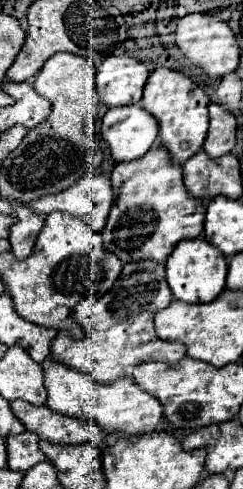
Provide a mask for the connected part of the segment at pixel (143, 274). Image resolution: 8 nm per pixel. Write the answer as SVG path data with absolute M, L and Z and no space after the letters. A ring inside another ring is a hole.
M127 263L123 265L123 271L111 291L107 291L101 299L87 297L75 307L75 317L83 325L85 337L75 341L71 339L69 331L59 331L51 341L49 359L81 373L89 373L103 385L109 385L123 375L131 375L137 365L147 361L163 361L165 365L175 365L185 357L185 347L179 343L161 341L153 327L155 313L169 307L171 301L173 297L165 281L165 263Z

